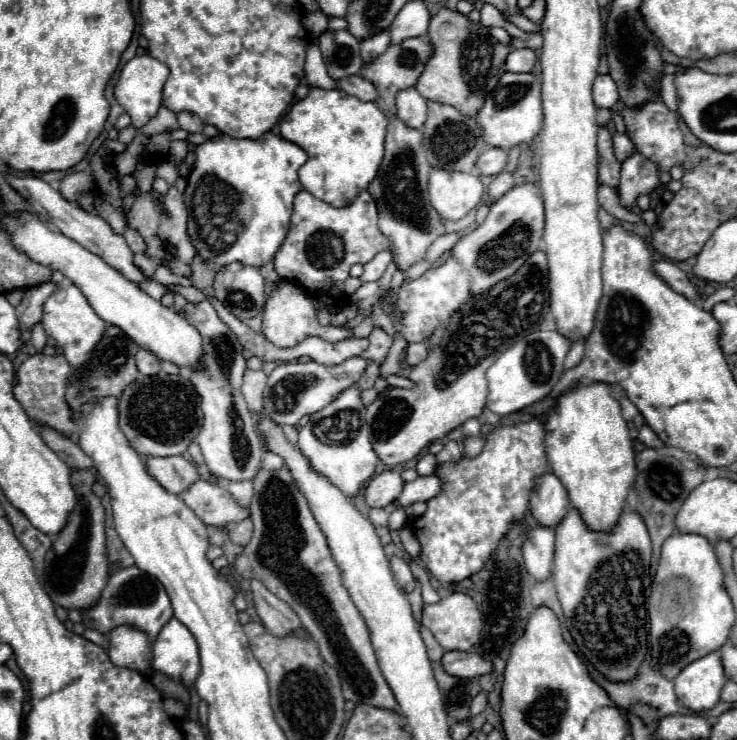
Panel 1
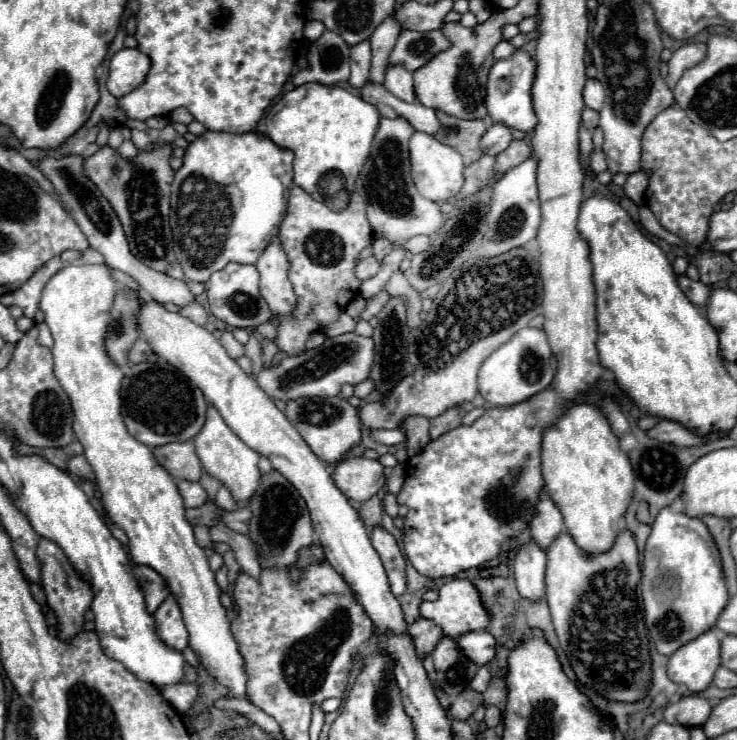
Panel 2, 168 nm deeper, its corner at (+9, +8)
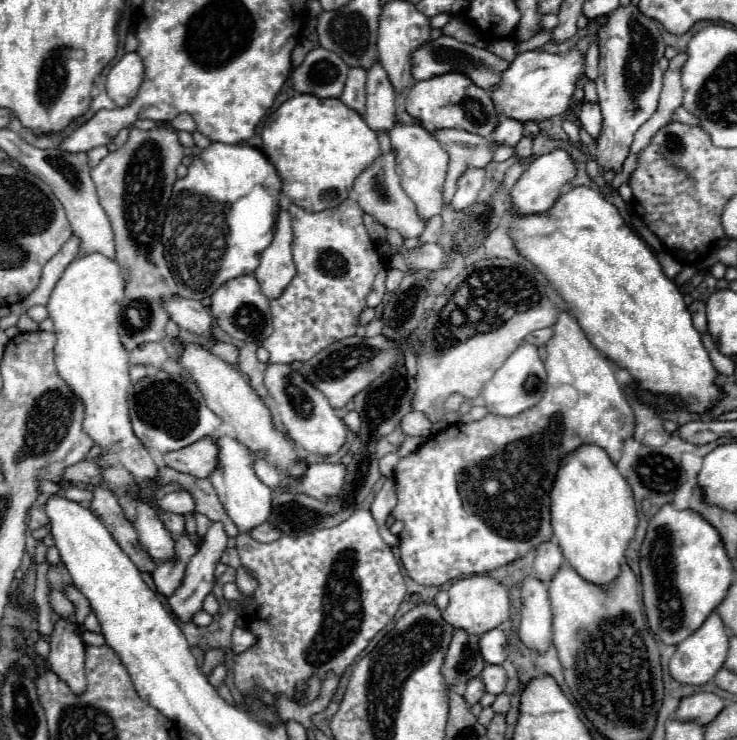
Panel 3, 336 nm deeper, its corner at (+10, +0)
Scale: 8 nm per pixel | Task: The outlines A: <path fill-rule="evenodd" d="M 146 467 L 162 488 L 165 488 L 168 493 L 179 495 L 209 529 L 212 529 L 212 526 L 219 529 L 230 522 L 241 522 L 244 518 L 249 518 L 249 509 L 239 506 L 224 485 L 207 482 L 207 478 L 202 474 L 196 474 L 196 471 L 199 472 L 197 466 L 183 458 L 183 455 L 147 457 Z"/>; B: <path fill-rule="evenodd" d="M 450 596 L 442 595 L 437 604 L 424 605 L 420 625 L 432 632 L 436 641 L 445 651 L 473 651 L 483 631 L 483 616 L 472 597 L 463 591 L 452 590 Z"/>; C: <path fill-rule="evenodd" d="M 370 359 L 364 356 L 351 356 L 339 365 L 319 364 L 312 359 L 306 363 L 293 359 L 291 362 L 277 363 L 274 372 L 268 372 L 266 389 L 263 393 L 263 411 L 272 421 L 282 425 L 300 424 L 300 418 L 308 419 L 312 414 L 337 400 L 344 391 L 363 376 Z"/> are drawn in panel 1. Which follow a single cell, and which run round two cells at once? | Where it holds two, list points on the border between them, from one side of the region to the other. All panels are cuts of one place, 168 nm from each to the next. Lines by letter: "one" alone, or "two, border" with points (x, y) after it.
A: two, border (202, 477), (194, 481), (179, 495)
B: one
C: one

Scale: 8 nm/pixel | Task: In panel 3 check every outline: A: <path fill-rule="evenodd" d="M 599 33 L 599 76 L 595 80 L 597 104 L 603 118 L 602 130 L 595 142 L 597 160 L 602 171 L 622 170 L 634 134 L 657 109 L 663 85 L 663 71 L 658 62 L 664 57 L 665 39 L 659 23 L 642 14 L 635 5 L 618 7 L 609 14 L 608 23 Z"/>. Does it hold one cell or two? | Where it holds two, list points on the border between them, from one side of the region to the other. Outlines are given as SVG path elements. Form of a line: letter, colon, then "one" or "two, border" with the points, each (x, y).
A: one

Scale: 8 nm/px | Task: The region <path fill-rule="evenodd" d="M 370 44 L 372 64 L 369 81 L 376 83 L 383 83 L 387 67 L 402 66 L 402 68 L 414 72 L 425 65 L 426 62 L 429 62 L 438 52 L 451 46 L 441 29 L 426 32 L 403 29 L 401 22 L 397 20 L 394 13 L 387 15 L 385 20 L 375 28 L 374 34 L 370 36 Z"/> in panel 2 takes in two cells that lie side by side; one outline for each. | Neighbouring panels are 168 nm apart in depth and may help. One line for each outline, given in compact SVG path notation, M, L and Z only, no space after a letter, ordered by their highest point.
M394 13L387 15L370 36L372 64L369 81L383 83L388 67L388 57L403 32L403 26Z
M404 29L388 57L388 67L402 66L411 72L421 68L438 52L450 47L441 29L420 32Z

